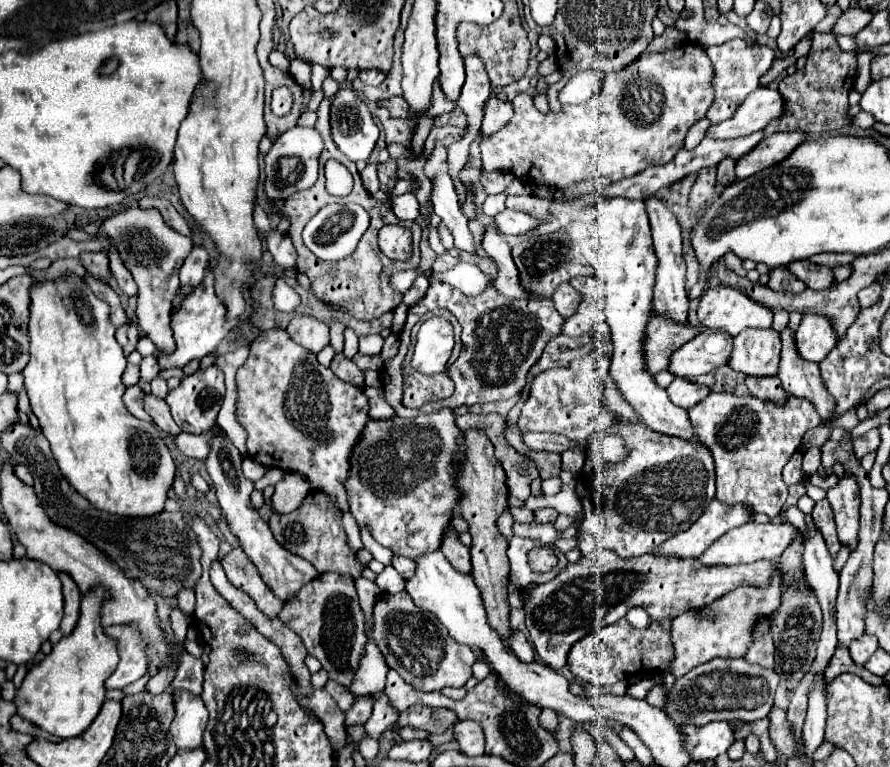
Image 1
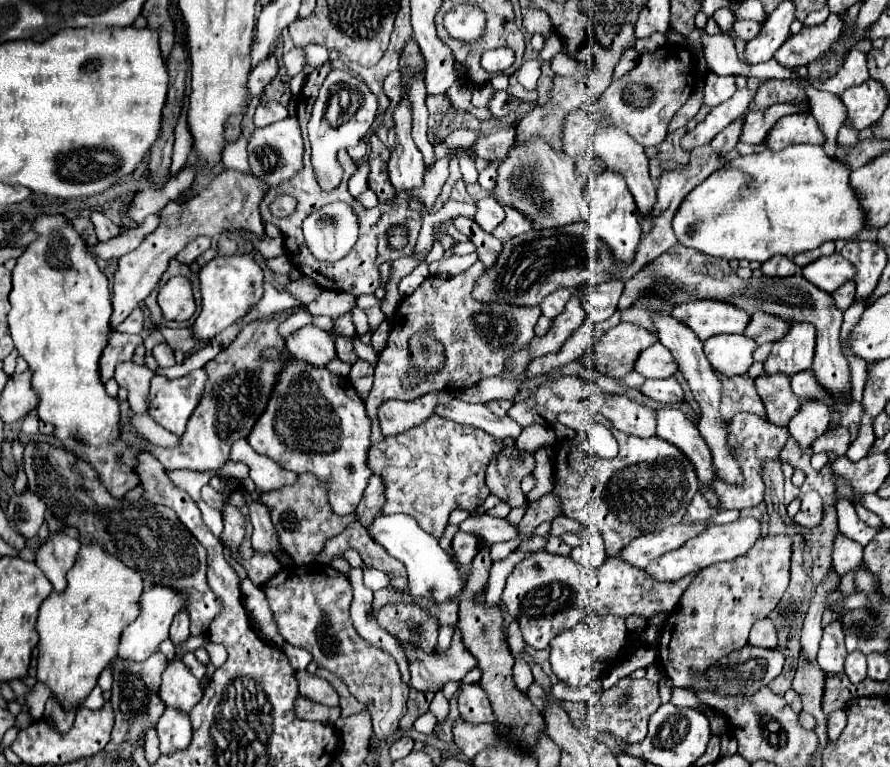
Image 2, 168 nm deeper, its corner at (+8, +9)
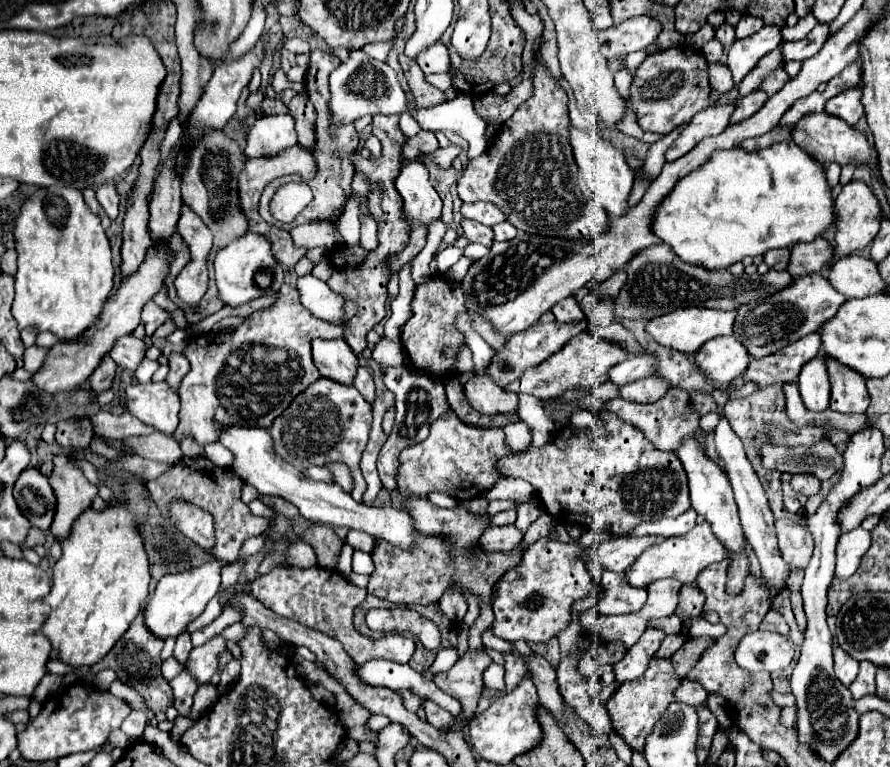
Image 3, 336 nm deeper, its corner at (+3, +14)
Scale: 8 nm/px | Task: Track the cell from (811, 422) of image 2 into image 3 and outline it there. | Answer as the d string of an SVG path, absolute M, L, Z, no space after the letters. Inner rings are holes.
M817 356L801 368L799 380L797 380L801 398L805 406L813 412L823 412L829 408L829 376L827 376L827 362L823 356Z

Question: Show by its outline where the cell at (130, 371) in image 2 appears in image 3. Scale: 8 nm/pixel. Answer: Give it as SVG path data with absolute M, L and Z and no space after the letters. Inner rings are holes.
M127 334L125 338L119 338L115 346L111 348L109 356L125 370L135 370L141 360L145 358L145 344L143 340L135 338L135 334Z

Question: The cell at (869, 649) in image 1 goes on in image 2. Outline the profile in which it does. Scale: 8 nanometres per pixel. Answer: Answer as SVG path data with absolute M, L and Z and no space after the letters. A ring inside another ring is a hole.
M852 651L846 657L844 671L850 677L852 683L858 683L866 677L866 655L860 655L860 651Z

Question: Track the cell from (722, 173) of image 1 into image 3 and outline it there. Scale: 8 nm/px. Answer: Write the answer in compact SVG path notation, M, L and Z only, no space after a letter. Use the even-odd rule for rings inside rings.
M755 90L755 92L751 92L749 96L741 98L741 100L739 100L739 106L737 106L735 112L731 114L731 122L741 122L741 120L753 116L757 110L761 110L761 106L767 102L767 98L769 98L769 96L767 96L763 90Z

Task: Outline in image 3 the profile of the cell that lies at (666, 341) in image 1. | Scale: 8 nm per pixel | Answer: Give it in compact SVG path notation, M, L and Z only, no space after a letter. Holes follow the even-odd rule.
M583 330L557 354L549 356L539 366L525 370L525 374L517 382L511 382L505 390L513 392L513 394L531 394L531 396L537 396L541 400L559 398L559 396L563 396L565 390L571 390L571 388L591 390L591 388L603 384L607 380L607 370L613 368L615 364L623 362L625 358L627 358L627 354L621 346L613 346L613 342L595 338Z

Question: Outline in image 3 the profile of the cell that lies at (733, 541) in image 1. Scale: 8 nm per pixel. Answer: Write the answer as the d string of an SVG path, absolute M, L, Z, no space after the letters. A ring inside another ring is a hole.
M703 522L703 524L697 524L685 536L667 538L659 544L649 546L649 550L643 550L643 554L637 558L637 562L633 562L633 566L629 566L629 570L625 572L625 582L633 588L647 588L651 582L661 580L661 578L677 578L685 584L685 582L693 582L697 578L697 574L703 568L707 568L709 564L721 562L725 558L727 558L727 550L715 538L715 534L711 532L711 526L707 522Z

